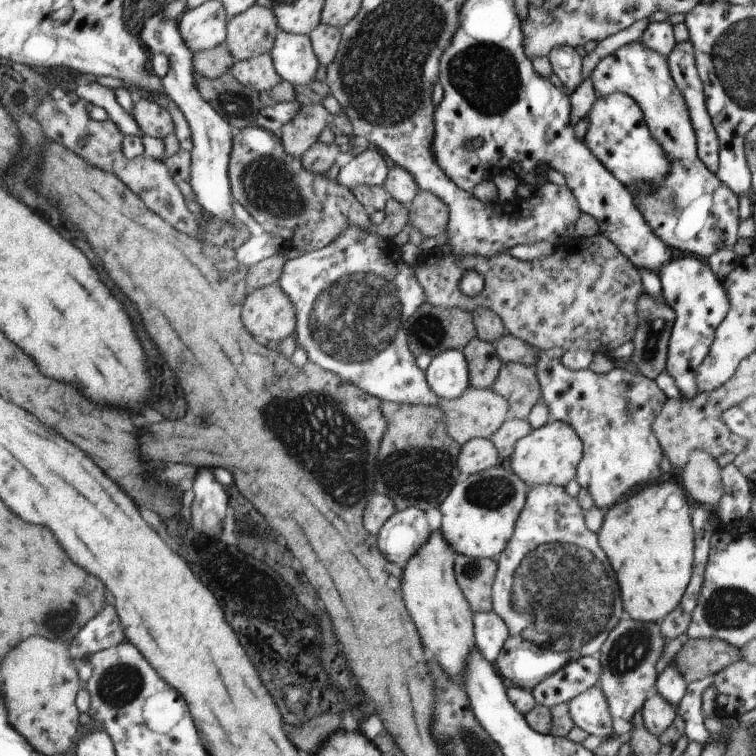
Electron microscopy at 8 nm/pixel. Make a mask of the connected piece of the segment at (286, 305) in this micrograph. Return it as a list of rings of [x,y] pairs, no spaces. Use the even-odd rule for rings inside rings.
[[[277,282],[249,293],[242,320],[255,336],[279,343],[295,328],[293,305]]]

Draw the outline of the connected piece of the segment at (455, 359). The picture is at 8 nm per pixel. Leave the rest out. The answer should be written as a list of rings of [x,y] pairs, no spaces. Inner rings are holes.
[[[446,350],[434,356],[427,368],[429,388],[440,399],[456,399],[467,390],[467,365],[461,350]]]

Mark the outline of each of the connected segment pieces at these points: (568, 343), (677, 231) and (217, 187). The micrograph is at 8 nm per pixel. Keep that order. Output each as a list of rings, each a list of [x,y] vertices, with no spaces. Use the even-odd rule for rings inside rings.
[[[601,233],[581,239],[571,239],[554,247],[548,256],[533,260],[519,260],[508,253],[480,257],[479,255],[456,255],[449,250],[441,252],[440,257],[429,250],[419,253],[412,264],[415,278],[423,288],[425,302],[434,307],[457,307],[464,311],[473,312],[477,307],[494,312],[503,323],[507,333],[515,338],[524,340],[539,351],[576,351],[584,350],[608,354],[617,346],[631,341],[639,326],[639,302],[644,290],[640,273],[632,262]],[[474,270],[484,278],[484,287],[474,297],[465,297],[459,290],[458,282],[462,272]]]
[[[637,39],[601,58],[588,78],[597,98],[620,92],[636,101],[649,134],[671,165],[661,181],[649,183],[652,186],[650,193],[633,195],[631,192],[632,200],[651,232],[678,254],[707,258],[720,248],[731,248],[738,238],[735,236],[735,228],[738,228],[735,194],[699,160],[687,102],[672,79],[666,57]]]
[[[163,11],[155,13],[143,24],[140,38],[147,46],[150,54],[165,53],[170,60],[171,68],[163,79],[166,94],[177,104],[182,114],[189,121],[193,133],[192,171],[191,182],[195,189],[198,202],[205,212],[215,214],[230,223],[237,223],[233,214],[233,191],[230,163],[235,148],[234,140],[236,130],[229,121],[213,108],[209,101],[194,88],[193,80],[194,53],[185,42],[180,31],[178,19],[170,19]]]

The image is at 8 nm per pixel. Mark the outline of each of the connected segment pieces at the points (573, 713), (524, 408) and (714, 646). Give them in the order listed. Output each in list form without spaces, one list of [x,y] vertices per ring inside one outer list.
[[[597,684],[580,692],[568,702],[568,713],[577,726],[601,738],[609,738],[612,733],[612,715],[607,698]]]
[[[501,363],[490,389],[505,397],[510,406],[510,416],[517,419],[525,419],[531,407],[541,400],[535,368],[523,363]]]
[[[718,638],[687,639],[676,652],[673,662],[687,684],[716,672],[739,661],[741,652],[732,644]]]

